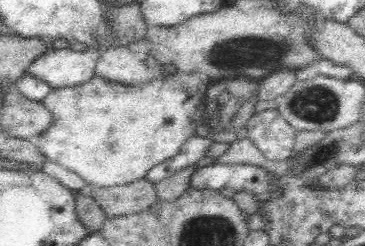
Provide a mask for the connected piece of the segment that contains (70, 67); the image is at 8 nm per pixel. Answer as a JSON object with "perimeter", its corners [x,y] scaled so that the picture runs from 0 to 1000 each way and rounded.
{"perimeter":[[[189,191],[137,195],[88,248],[74,293],[132,337],[142,362],[214,350],[260,313],[274,224],[277,203],[247,195],[227,207]]]}

